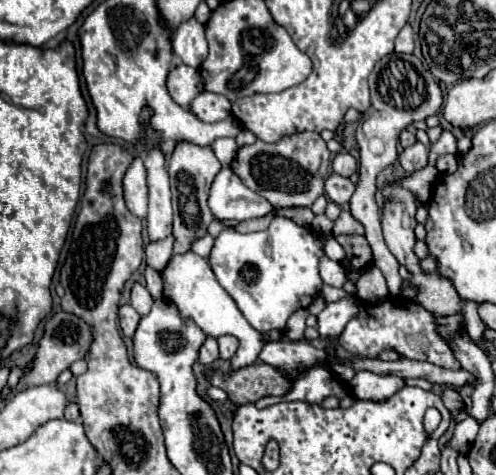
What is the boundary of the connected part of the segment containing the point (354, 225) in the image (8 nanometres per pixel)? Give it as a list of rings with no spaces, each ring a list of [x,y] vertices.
[[[341,212],[341,216],[335,220],[335,224],[333,224],[333,230],[331,230],[331,234],[333,236],[341,236],[341,234],[363,234],[365,230],[363,230],[363,226],[349,214],[349,212]]]

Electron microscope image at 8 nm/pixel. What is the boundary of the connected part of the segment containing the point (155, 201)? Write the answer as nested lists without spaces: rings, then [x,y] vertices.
[[[153,146],[147,150],[143,162],[147,170],[147,188],[149,188],[147,230],[151,240],[161,240],[171,236],[171,222],[173,222],[165,154],[159,150],[159,146]]]

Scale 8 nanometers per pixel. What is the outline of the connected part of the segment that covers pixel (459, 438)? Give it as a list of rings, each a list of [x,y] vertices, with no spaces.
[[[465,418],[463,422],[459,422],[455,426],[455,432],[453,432],[453,448],[455,450],[469,450],[469,446],[473,446],[473,440],[479,432],[479,424],[475,418]]]

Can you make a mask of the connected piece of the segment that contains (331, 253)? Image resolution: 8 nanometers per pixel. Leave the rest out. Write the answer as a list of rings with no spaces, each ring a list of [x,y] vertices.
[[[329,236],[327,242],[325,242],[325,254],[327,254],[331,260],[337,260],[337,262],[341,262],[341,260],[345,258],[345,250],[341,248],[341,244],[339,244],[333,236]]]

